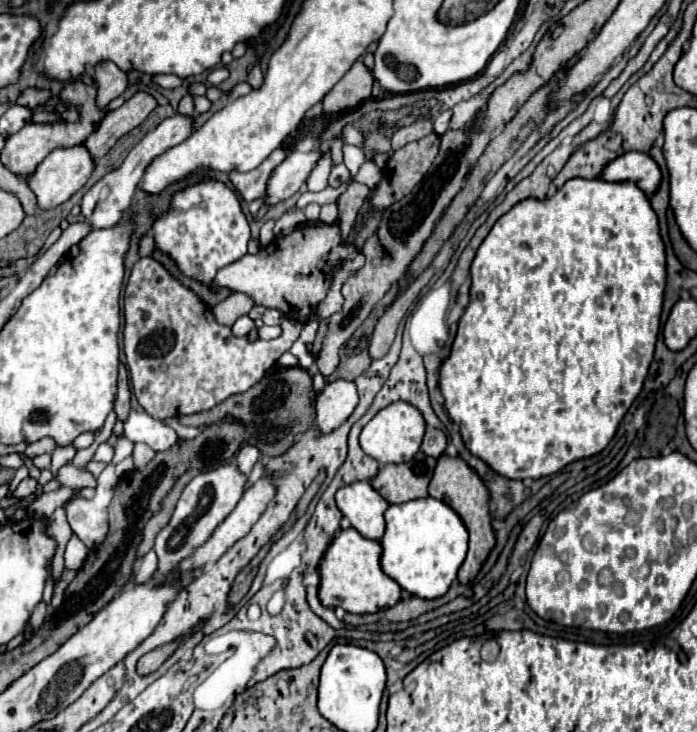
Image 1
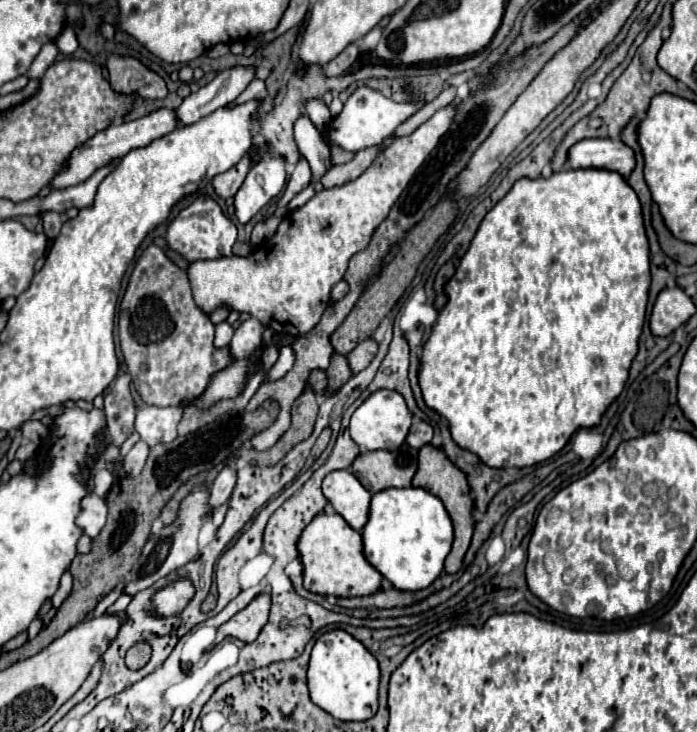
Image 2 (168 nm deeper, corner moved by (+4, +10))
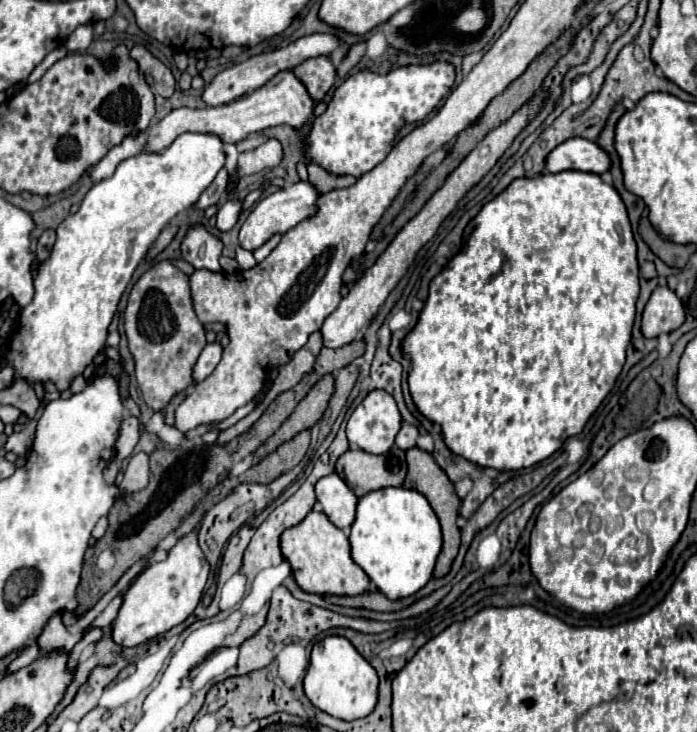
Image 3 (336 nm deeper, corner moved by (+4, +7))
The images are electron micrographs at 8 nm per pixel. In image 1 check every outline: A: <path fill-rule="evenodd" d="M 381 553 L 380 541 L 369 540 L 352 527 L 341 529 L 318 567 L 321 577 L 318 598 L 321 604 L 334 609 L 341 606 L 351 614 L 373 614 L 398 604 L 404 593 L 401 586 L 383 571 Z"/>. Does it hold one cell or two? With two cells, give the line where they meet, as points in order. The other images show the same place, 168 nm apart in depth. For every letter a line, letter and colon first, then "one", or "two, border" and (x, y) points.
A: one

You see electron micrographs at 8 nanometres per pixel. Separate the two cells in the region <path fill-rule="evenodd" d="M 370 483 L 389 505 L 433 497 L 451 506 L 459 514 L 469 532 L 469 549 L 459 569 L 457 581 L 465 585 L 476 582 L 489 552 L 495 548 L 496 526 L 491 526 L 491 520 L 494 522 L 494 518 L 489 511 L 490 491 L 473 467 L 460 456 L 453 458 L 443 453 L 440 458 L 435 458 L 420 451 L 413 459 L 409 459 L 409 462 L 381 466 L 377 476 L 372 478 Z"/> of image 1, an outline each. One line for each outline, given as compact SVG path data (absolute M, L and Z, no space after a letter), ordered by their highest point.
M420 451L409 462L381 466L371 486L389 505L428 498L437 459Z
M444 454L437 459L433 477L428 487L429 497L441 500L451 506L461 520L465 523L466 530L469 532L469 549L467 557L459 569L459 583L471 585L476 582L483 563L487 560L489 552L495 548L496 526L491 526L491 520L494 522L493 514L489 511L490 491L483 483L482 478L473 467L469 466L463 458L455 458Z

